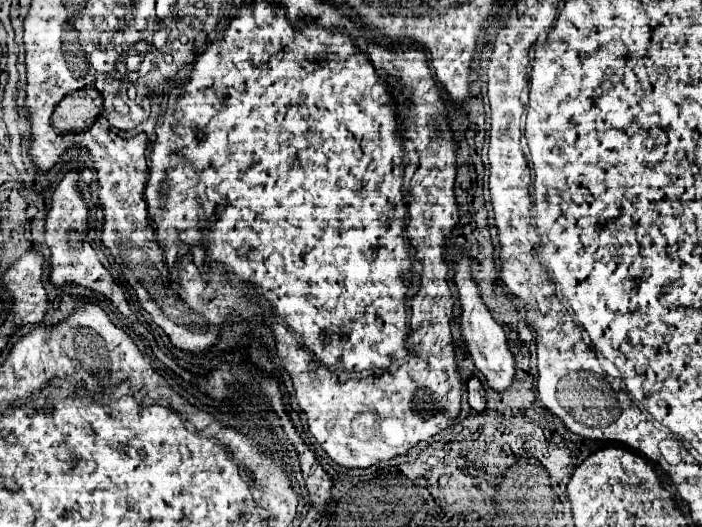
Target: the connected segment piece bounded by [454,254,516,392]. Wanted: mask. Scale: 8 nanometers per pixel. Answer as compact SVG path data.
M466 254L456 258L456 262L454 262L454 284L458 288L458 298L460 298L460 306L462 306L462 316L460 316L462 322L460 324L462 324L462 336L464 336L466 348L468 348L476 368L488 380L490 388L494 388L496 392L502 392L510 386L510 382L516 374L516 362L508 350L504 330L492 318L490 310L482 302L482 296L478 292L478 284L472 280L472 258L468 258Z

